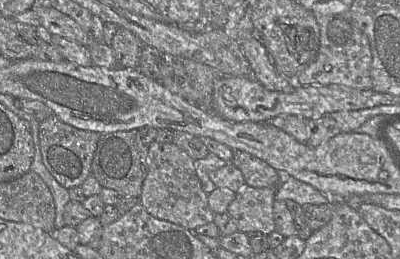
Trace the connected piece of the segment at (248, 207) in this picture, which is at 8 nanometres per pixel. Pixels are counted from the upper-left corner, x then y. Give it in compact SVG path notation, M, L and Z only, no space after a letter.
M246 185L236 193L226 212L234 219L239 231L269 235L275 230L273 203L276 189Z

